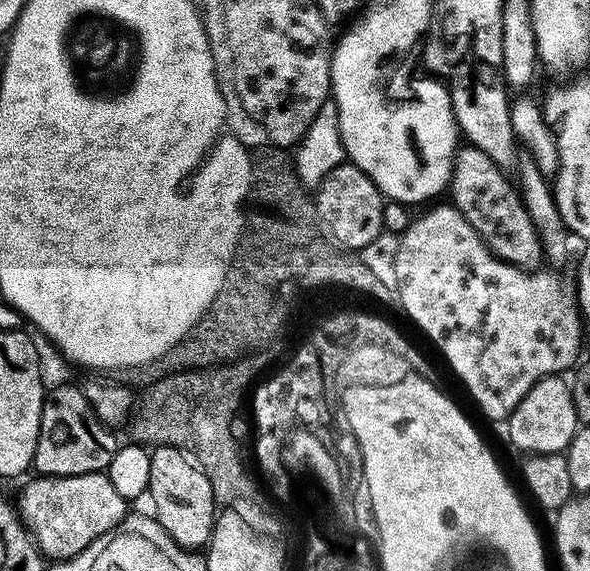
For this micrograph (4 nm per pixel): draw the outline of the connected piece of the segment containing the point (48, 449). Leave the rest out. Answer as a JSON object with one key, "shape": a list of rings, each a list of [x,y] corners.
{"shape":[[[72,386],[50,389],[42,406],[40,437],[36,441],[36,453],[32,464],[33,470],[39,476],[68,477],[97,471],[105,472],[114,456],[115,432],[97,419],[81,386]]]}

